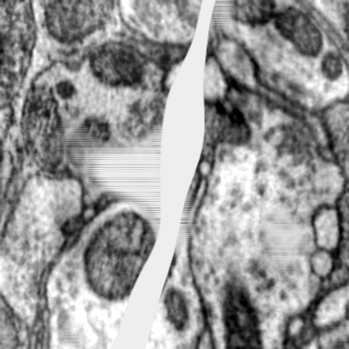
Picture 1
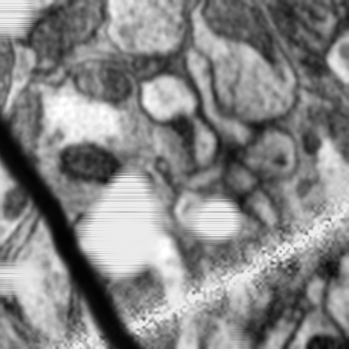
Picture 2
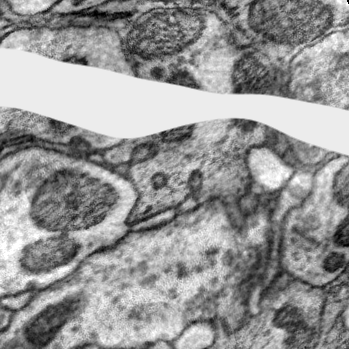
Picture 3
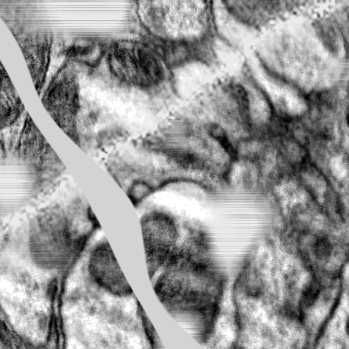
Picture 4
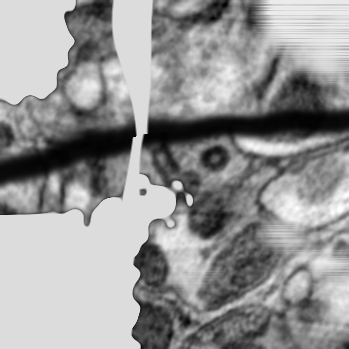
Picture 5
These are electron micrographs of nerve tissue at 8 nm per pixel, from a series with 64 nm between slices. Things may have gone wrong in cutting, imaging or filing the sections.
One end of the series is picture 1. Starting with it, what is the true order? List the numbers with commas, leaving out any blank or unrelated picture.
1, 3, 5, 4, 2

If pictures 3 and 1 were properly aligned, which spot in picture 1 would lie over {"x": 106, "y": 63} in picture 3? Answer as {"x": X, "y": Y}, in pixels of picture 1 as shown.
{"x": 57, "y": 201}

